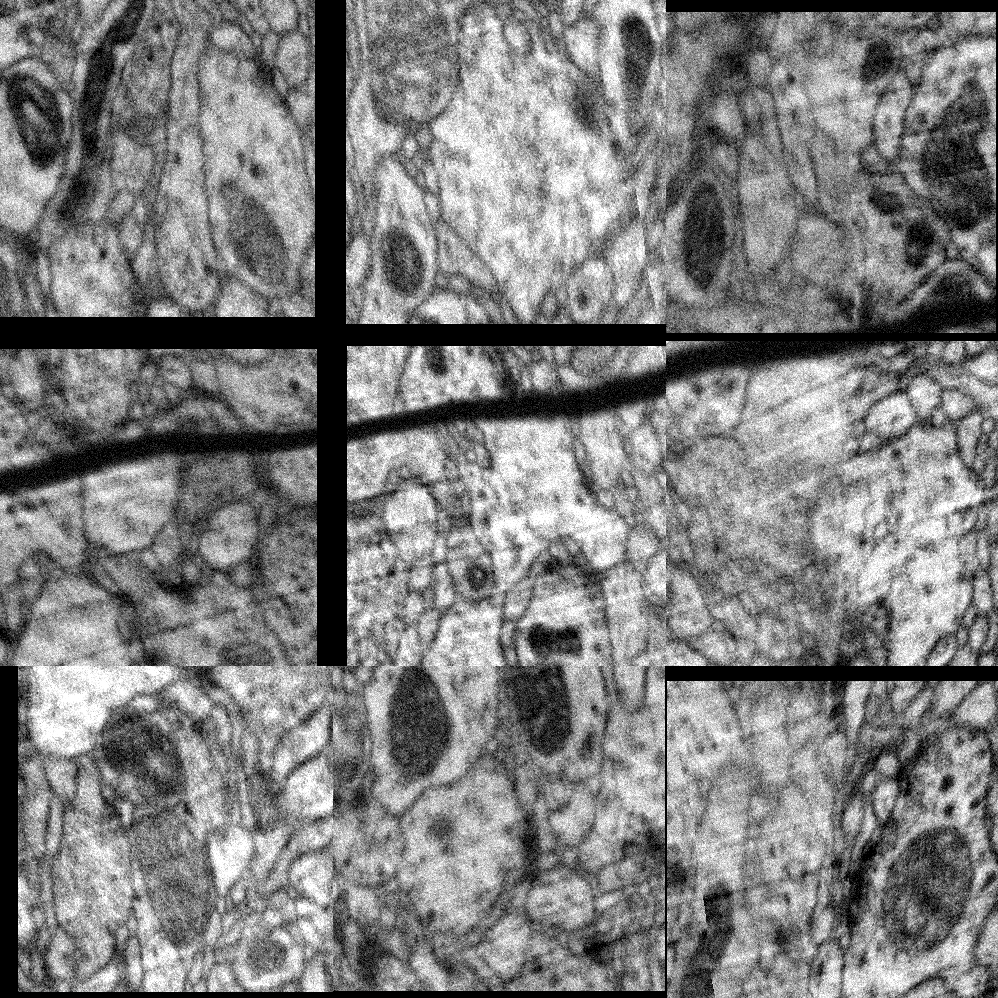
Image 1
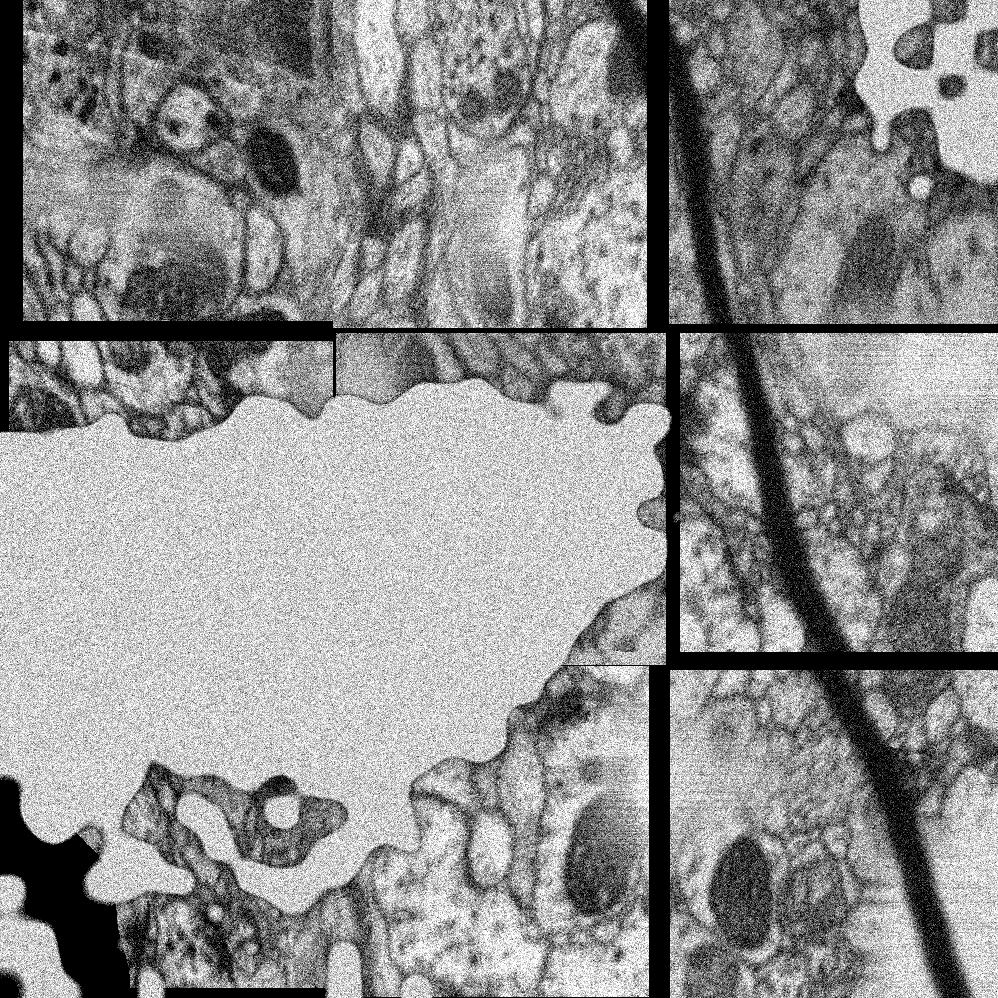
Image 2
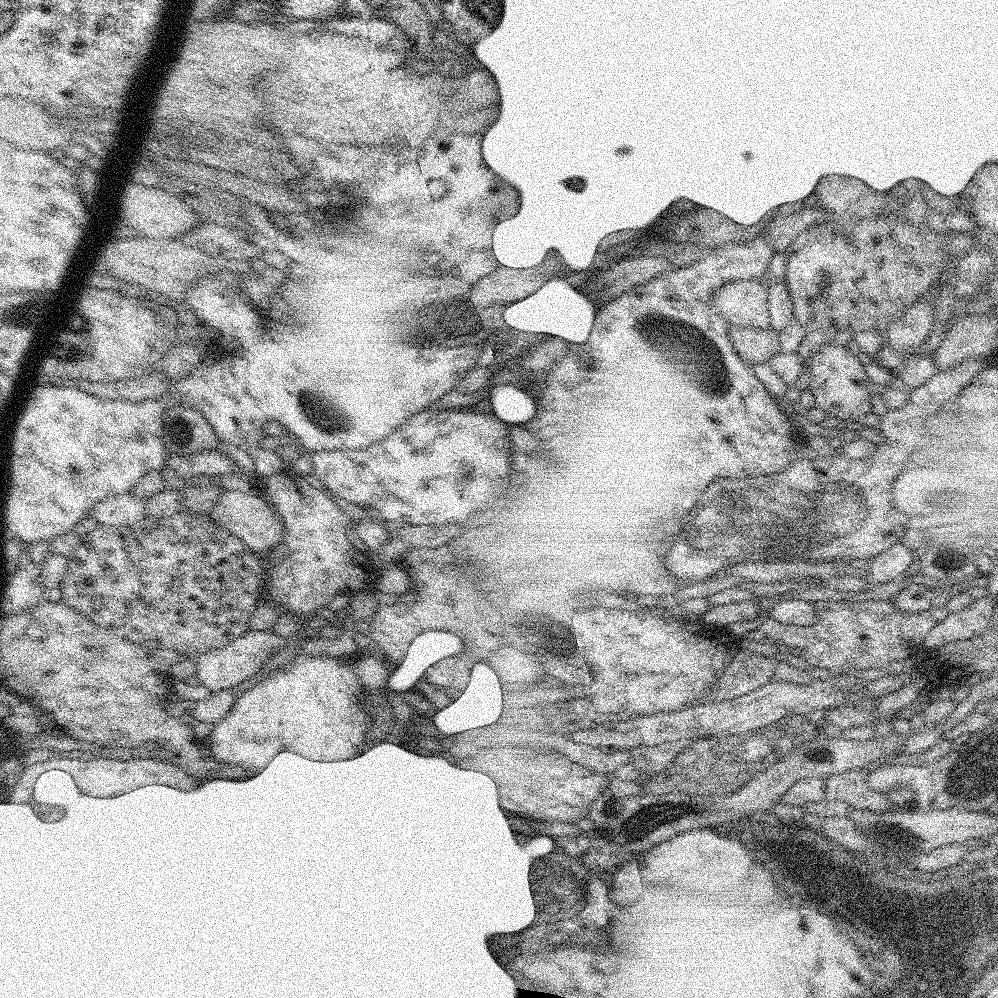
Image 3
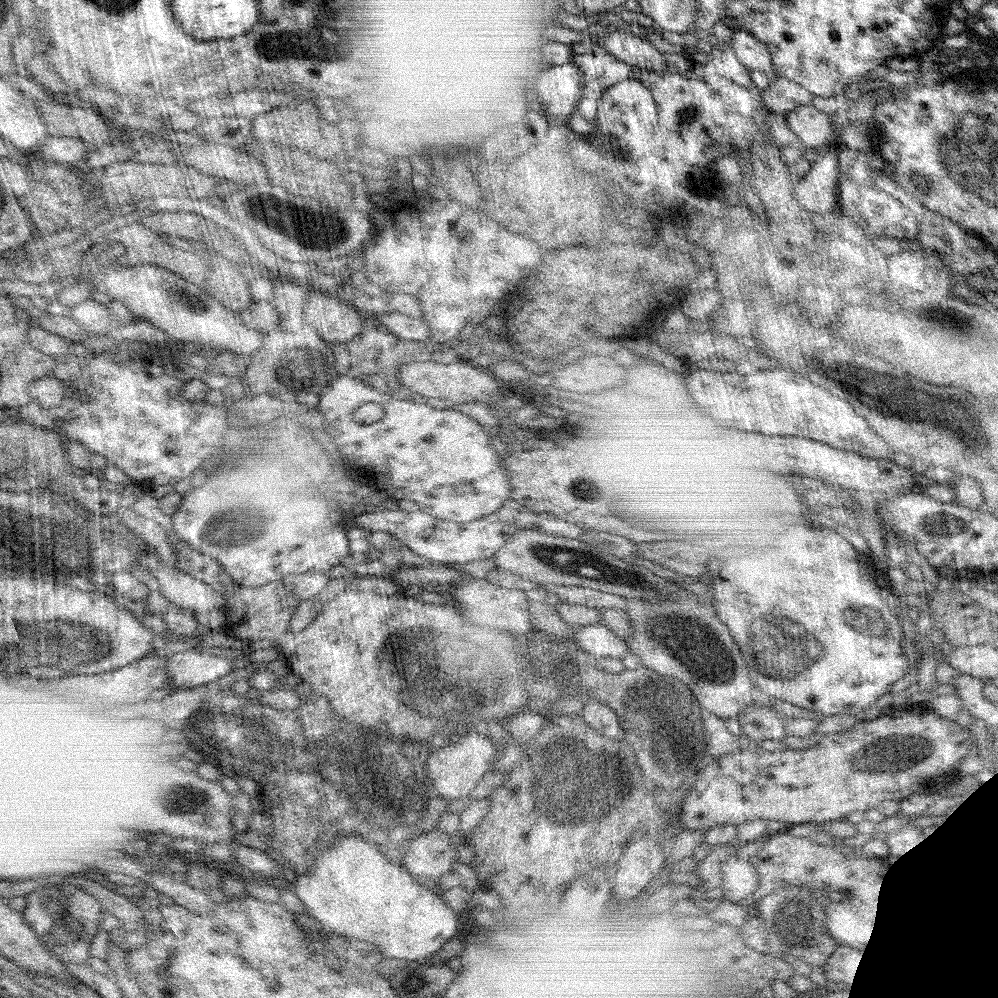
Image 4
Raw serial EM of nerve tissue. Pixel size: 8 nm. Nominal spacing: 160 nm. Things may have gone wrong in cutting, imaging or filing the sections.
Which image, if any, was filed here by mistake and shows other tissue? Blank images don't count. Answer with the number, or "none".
none

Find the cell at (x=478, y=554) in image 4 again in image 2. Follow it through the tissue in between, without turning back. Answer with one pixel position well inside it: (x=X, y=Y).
(x=786, y=632)

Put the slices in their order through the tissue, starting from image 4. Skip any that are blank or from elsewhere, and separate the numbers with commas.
4, 2, 1, 3

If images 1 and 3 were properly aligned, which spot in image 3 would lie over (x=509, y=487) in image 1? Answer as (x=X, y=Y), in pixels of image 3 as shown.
(x=260, y=403)

